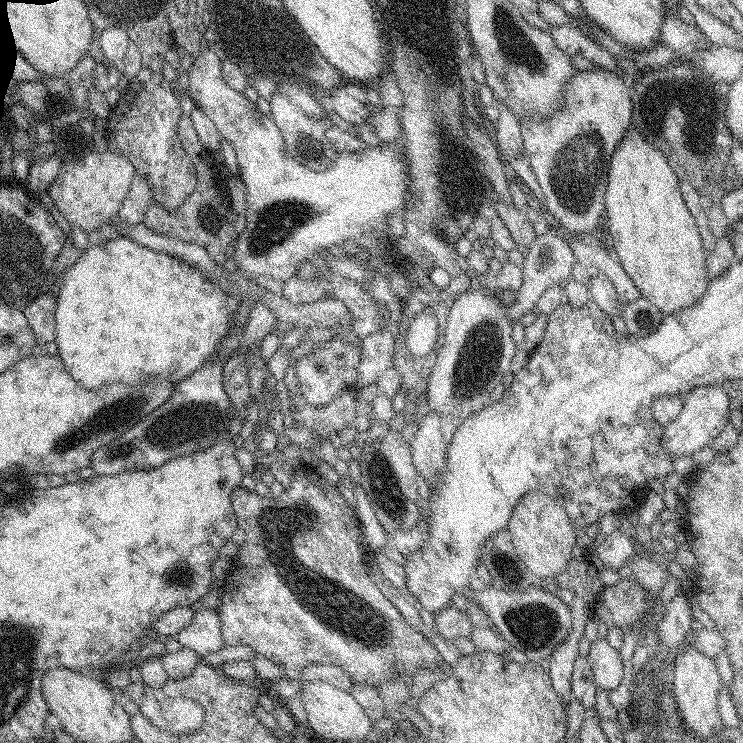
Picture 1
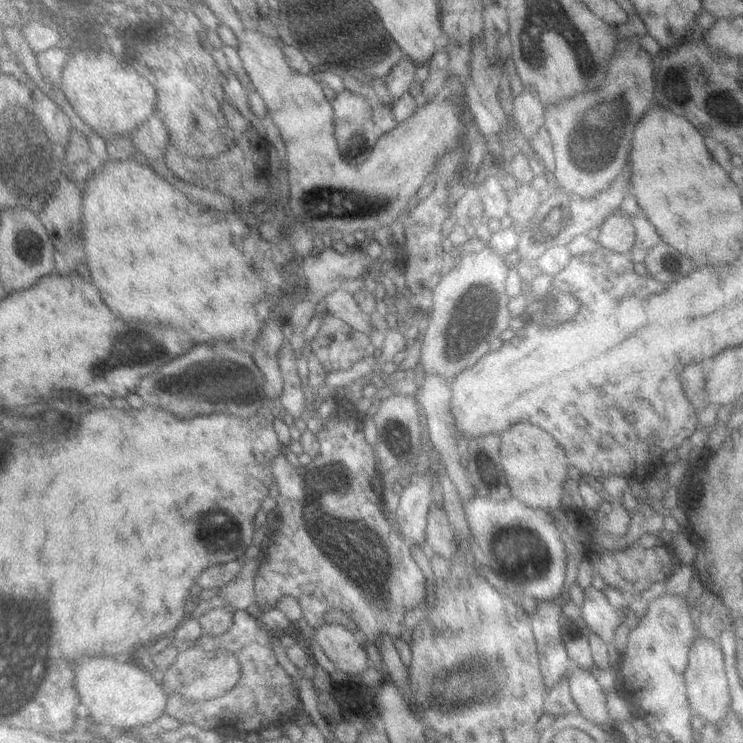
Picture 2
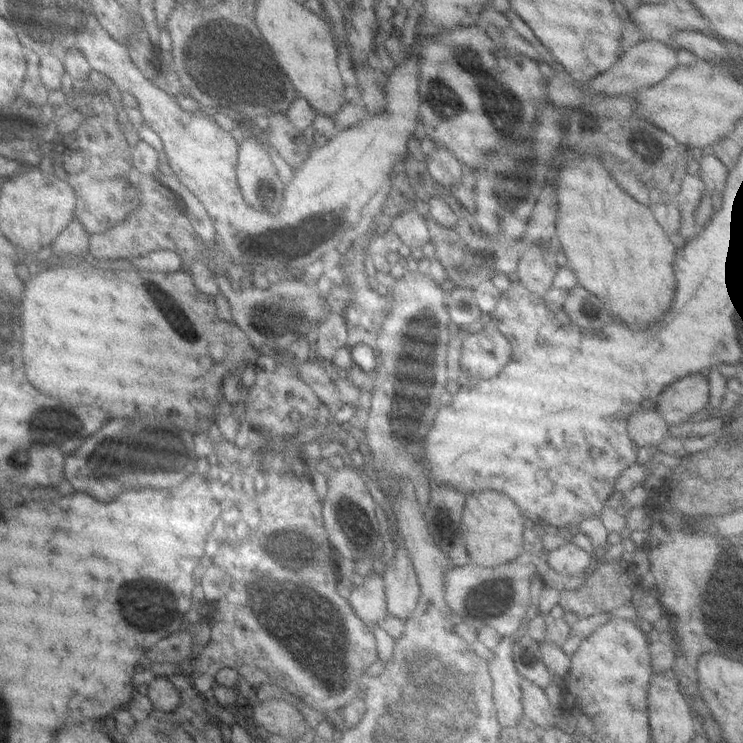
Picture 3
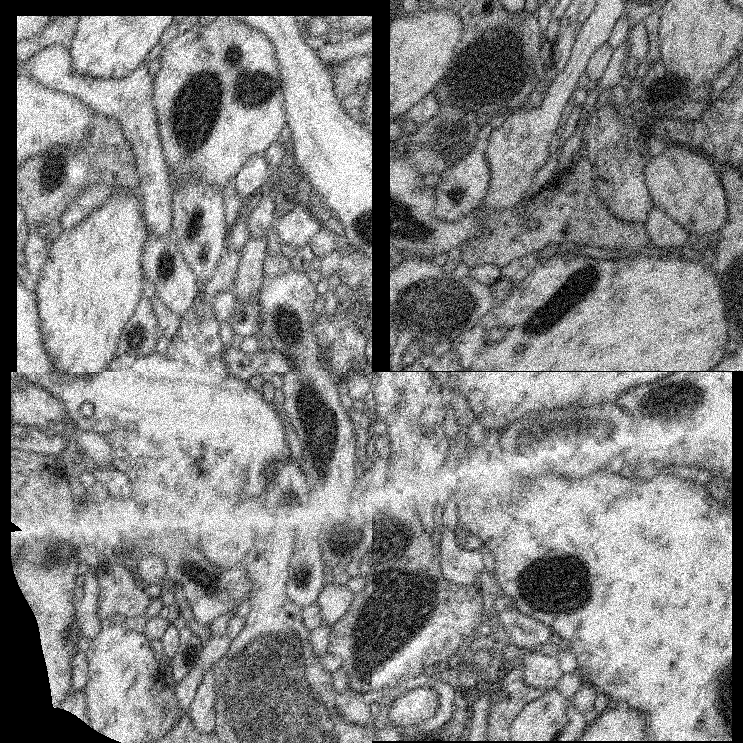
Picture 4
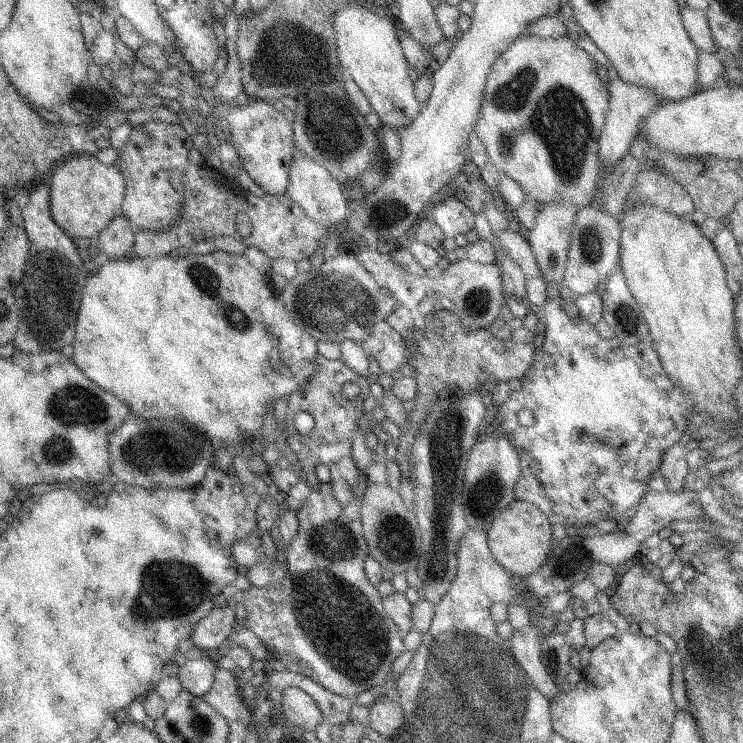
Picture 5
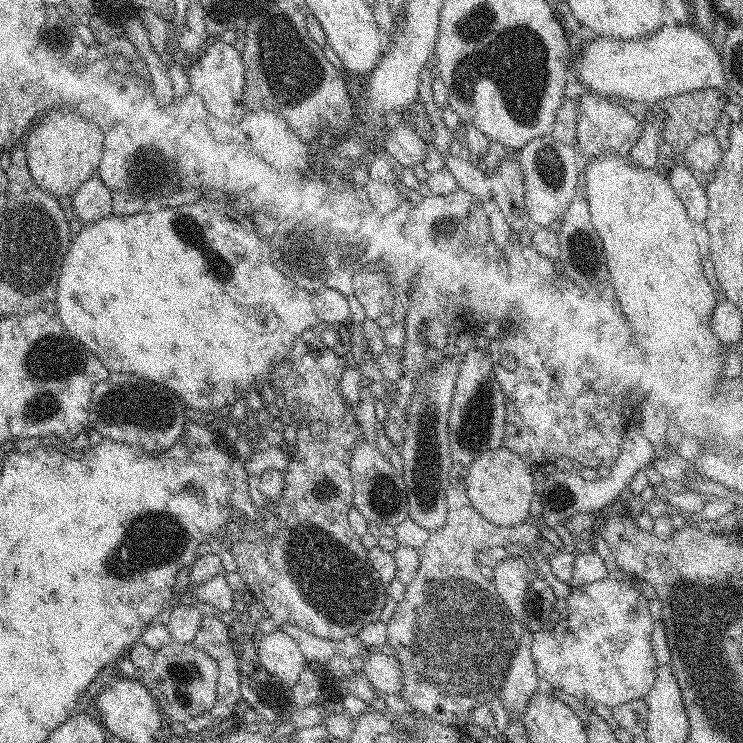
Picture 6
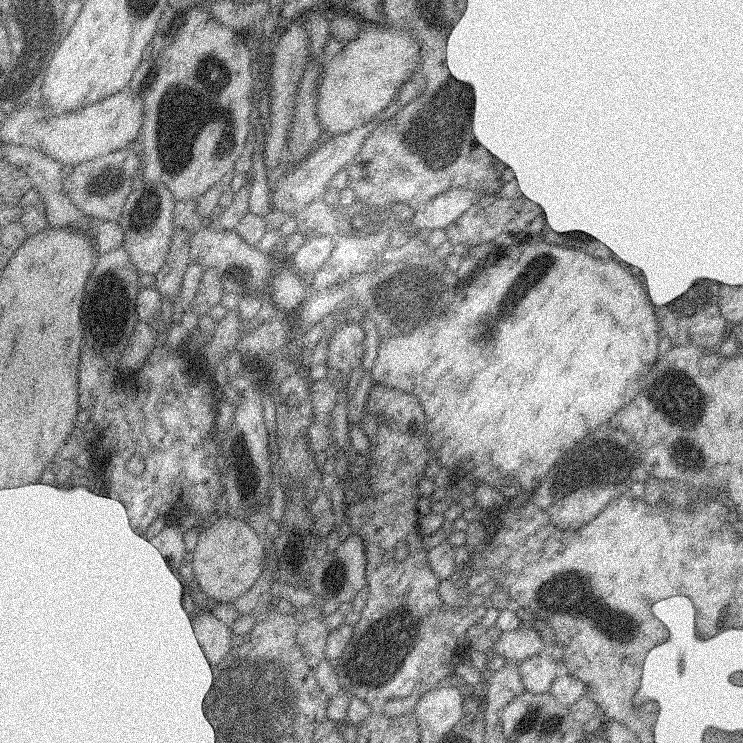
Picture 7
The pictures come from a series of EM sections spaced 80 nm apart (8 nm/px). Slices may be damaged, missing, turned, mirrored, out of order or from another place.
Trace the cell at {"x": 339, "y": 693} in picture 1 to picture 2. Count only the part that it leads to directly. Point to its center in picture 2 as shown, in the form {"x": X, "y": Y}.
{"x": 344, "y": 649}

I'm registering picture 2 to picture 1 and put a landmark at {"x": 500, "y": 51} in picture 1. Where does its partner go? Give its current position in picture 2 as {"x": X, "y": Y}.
{"x": 525, "y": 8}

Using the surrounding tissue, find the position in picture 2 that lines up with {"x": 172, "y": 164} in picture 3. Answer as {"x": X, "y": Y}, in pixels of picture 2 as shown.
{"x": 265, "y": 114}

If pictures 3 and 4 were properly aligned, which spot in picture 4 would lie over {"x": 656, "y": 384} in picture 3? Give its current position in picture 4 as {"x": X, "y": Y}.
{"x": 75, "y": 398}

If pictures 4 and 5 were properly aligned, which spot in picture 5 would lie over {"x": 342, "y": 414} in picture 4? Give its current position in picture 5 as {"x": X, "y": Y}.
{"x": 419, "y": 413}

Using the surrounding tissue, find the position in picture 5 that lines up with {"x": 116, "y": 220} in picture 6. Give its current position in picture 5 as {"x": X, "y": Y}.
{"x": 136, "y": 269}

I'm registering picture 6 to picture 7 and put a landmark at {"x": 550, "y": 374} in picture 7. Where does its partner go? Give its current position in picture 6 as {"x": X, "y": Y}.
{"x": 172, "y": 326}

